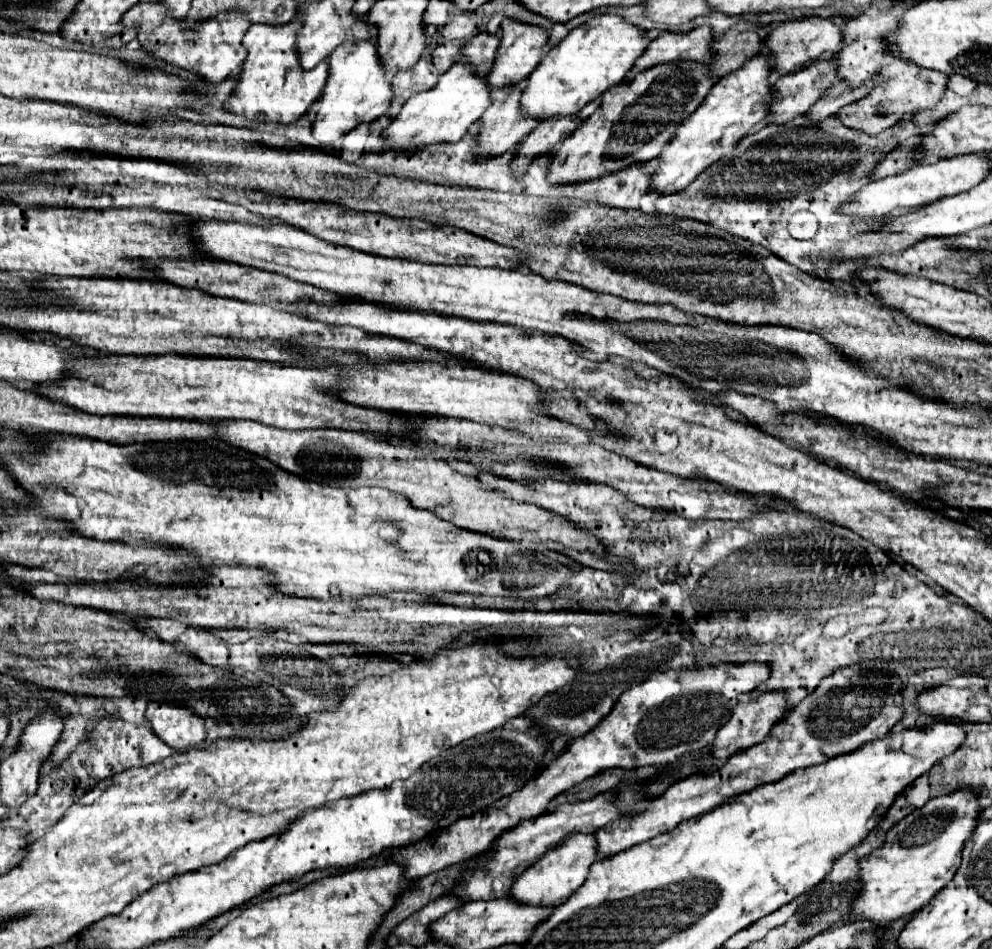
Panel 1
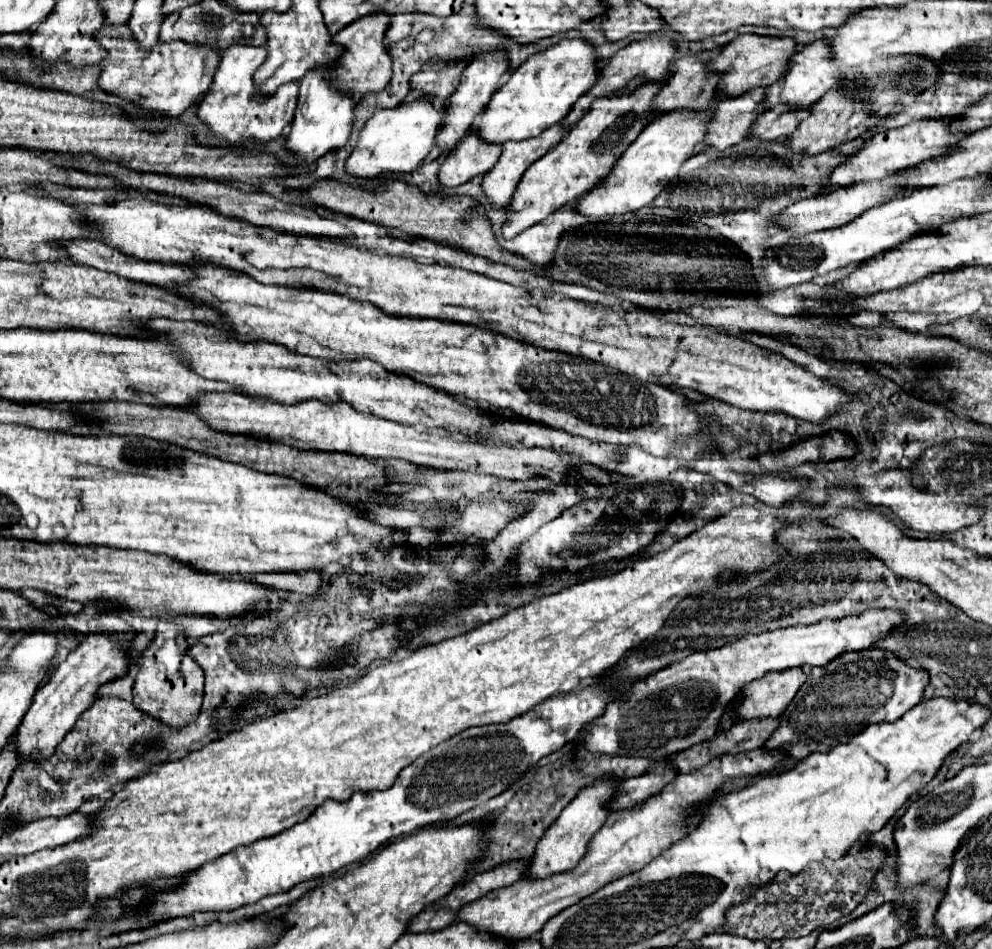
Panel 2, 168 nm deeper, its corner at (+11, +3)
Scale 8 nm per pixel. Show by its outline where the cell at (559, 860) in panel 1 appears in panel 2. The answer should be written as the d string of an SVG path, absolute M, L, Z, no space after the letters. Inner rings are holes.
M594 781L592 785L580 789L576 801L572 801L572 805L568 805L568 809L560 813L556 825L552 825L552 829L548 829L548 833L544 833L544 837L540 839L540 845L536 845L536 853L530 857L530 865L522 873L522 879L548 879L556 873L574 869L578 861L584 857L586 845L592 839L592 835L604 825L604 801L608 801L614 795L616 785L618 781Z

